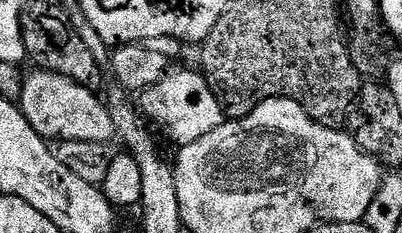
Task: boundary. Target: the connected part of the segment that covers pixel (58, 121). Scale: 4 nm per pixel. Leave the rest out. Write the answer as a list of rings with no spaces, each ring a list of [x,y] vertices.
[[[36,69],[33,74],[27,74],[23,81],[19,105],[24,118],[31,124],[35,132],[38,132],[41,138],[48,142],[60,143],[83,142],[83,143],[112,143],[112,139],[119,134],[118,125],[107,106],[106,101],[92,87],[83,86],[77,81],[59,74],[52,70]]]

